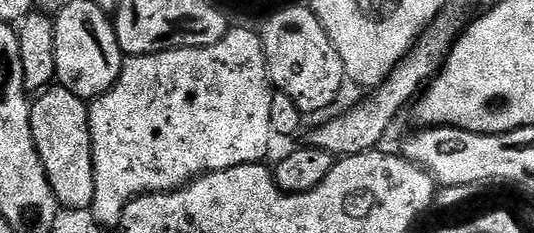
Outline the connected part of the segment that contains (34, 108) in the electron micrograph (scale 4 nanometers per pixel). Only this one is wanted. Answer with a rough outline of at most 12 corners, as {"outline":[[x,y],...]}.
{"outline":[[53,85],[31,137],[58,204],[92,208],[89,103]]}

